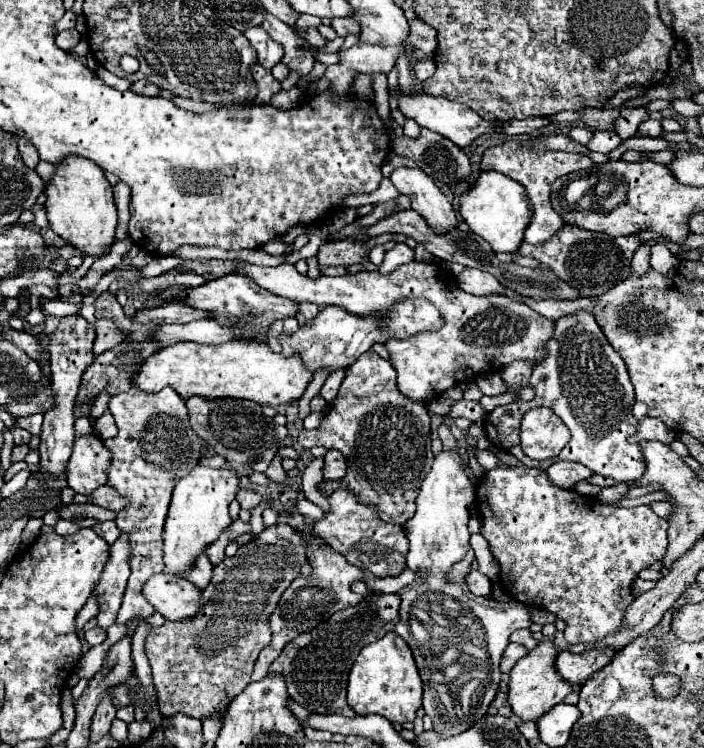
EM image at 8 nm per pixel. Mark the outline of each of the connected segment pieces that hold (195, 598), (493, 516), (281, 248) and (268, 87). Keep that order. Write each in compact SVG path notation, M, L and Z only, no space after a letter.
M151 575L151 579L143 585L141 593L165 619L171 621L187 619L199 609L201 591L193 583L177 575Z
M525 465L487 471L479 483L475 505L481 519L481 535L489 541L489 549L501 567L499 577L503 589L513 599L525 605L543 607L563 619L567 623L563 633L571 645L597 643L611 633L619 633L625 611L633 603L633 579L641 569L659 561L667 549L667 519L655 515L647 505L633 509L601 505L577 491L551 485L545 471L529 469Z
M271 239L269 243L265 243L265 245L263 245L263 251L265 251L265 253L269 253L269 255L279 257L279 255L285 255L287 245L285 245L281 239Z
M255 63L255 65L253 65L251 73L253 73L253 79L255 79L257 89L259 89L259 93L257 93L257 97L255 97L255 103L259 103L259 105L269 103L269 101L271 101L271 97L273 97L273 95L277 95L277 93L281 91L279 81L277 81L277 79L273 79L271 71L263 69L259 63Z

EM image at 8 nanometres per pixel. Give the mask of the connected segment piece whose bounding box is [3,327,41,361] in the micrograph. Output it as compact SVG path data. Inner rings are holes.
M3 327L3 337L17 343L31 359L35 359L35 361L41 359L41 347L39 347L39 343L37 343L37 339L33 335L19 333L19 331L11 329L11 327Z

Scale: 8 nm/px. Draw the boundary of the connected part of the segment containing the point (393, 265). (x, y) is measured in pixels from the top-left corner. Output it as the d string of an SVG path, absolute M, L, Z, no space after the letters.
M397 243L395 249L385 253L383 263L379 265L379 273L383 273L383 275L391 273L393 269L397 269L399 265L409 263L409 261L413 261L413 249L409 249L405 243Z

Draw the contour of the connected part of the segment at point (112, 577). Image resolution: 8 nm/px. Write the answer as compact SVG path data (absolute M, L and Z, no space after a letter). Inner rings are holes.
M121 533L121 537L111 545L109 561L103 567L101 579L93 589L93 597L99 601L99 615L95 619L97 627L103 631L107 631L117 621L117 613L131 573L129 557L131 557L129 535Z

